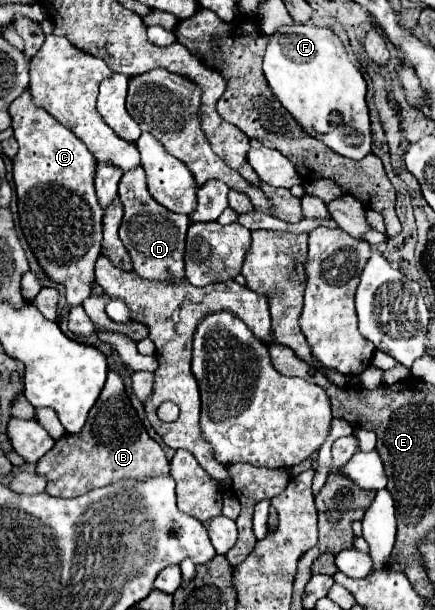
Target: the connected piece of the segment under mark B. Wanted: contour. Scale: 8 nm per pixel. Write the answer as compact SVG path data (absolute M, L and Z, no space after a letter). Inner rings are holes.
M108 372L106 386L90 410L82 432L66 434L56 440L54 448L38 460L36 472L48 476L48 494L74 498L78 494L86 494L94 488L102 488L126 478L148 480L154 476L168 476L170 464L162 446L148 436L144 424L130 406L122 378L116 372Z

